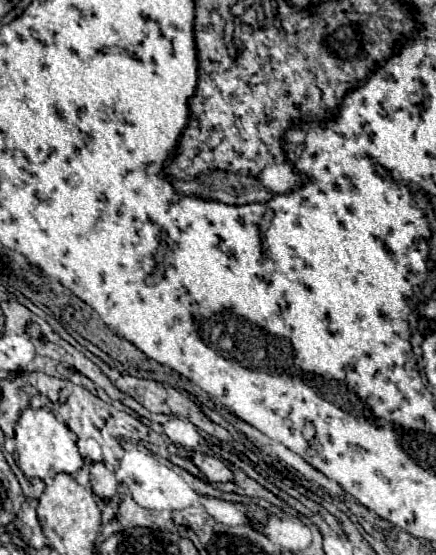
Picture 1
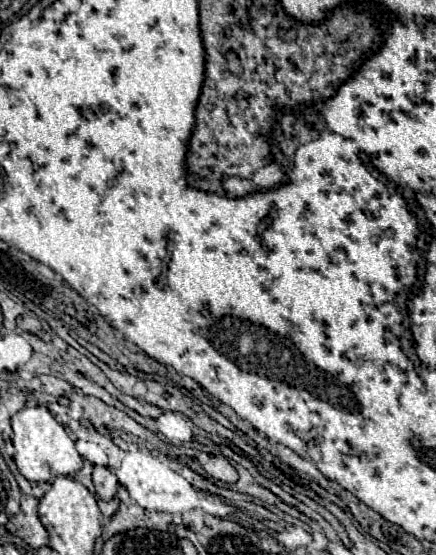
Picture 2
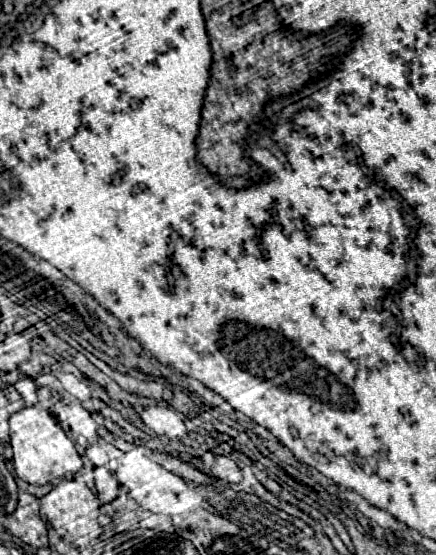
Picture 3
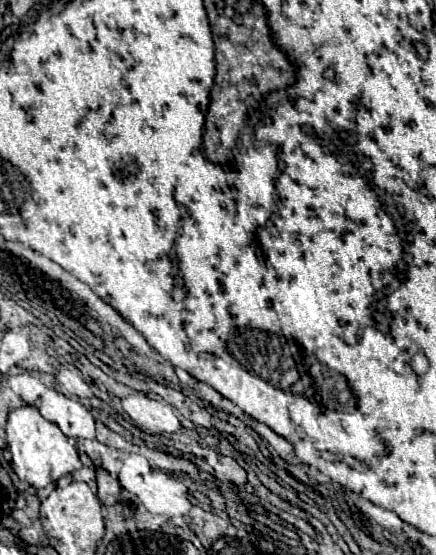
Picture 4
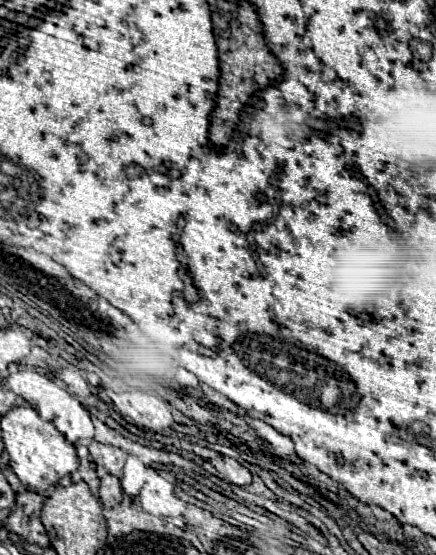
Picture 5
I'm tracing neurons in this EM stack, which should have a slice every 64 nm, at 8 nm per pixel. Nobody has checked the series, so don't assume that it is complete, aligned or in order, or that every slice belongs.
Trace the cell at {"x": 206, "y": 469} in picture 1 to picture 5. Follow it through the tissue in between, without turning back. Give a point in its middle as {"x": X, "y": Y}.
{"x": 232, "y": 470}

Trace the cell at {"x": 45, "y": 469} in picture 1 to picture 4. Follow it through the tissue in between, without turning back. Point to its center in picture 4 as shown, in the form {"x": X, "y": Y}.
{"x": 42, "y": 453}

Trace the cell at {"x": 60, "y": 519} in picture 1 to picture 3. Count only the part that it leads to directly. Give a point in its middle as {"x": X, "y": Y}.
{"x": 71, "y": 511}

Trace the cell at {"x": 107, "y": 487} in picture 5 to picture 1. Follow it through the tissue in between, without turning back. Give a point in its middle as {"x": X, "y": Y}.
{"x": 104, "y": 483}

